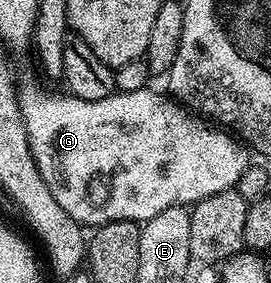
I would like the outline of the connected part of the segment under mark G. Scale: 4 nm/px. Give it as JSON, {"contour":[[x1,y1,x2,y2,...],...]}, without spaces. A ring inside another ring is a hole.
{"contour":[[23,83,19,87,18,102,32,146,32,158,36,158,44,182,48,182,48,190,52,190,52,198,56,198,78,224,97,226,117,220,145,222,174,205,193,206,212,194,235,187,252,164,251,153,229,131,207,122,169,95,153,92,152,88,115,91,108,98,85,100,69,94,53,96,38,84]]}

